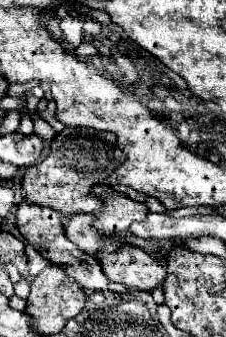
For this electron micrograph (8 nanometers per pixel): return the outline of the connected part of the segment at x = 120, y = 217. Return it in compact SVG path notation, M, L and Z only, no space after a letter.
M96 184L94 192L100 194L104 200L104 208L94 222L94 228L102 234L124 232L130 228L132 222L142 222L148 216L146 202L136 202L128 194L122 194L112 186Z

